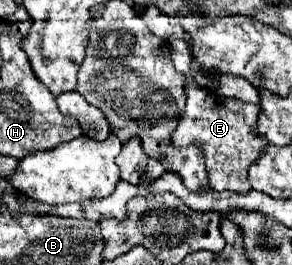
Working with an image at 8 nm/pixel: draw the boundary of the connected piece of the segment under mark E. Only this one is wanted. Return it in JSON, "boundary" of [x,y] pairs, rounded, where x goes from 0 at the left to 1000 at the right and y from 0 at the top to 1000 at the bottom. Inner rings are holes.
{"boundary":[[[640,309],[640,400],[613,445],[613,498],[592,498],[586,536],[599,558],[682,551],[695,566],[709,672],[729,717],[846,732],[860,717],[846,642],[887,604],[921,543],[873,491],[887,430],[894,408],[873,392],[839,392],[812,370],[750,370],[695,332],[675,332],[661,309]]]}

